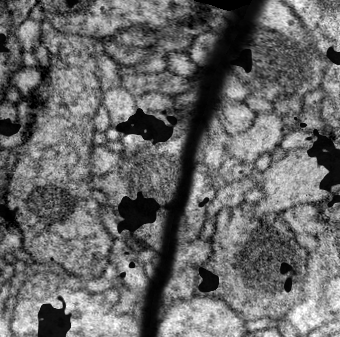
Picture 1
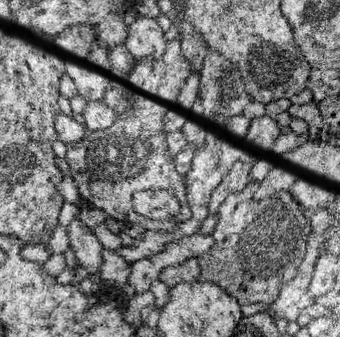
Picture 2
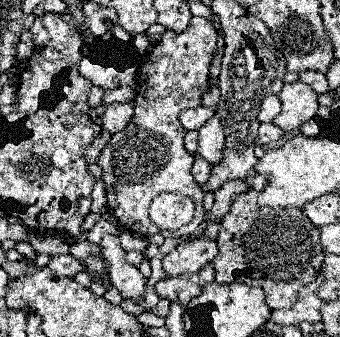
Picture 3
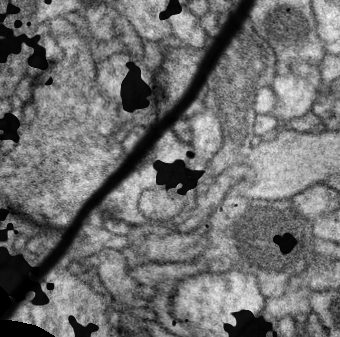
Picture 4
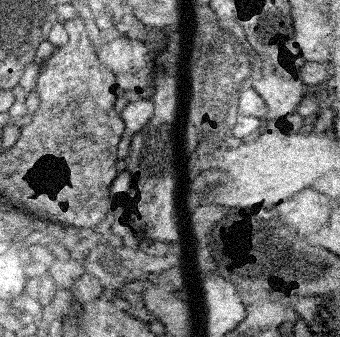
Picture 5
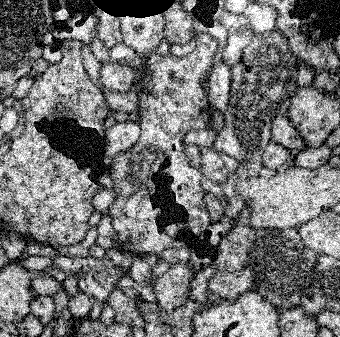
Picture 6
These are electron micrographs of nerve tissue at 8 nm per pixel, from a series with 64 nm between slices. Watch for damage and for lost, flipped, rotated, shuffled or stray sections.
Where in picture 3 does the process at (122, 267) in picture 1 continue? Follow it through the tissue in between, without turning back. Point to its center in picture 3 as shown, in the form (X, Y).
(125, 277)

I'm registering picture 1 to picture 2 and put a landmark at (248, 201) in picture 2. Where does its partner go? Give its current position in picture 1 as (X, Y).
(240, 217)

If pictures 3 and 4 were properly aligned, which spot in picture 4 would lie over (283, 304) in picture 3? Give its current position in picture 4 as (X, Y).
(277, 293)

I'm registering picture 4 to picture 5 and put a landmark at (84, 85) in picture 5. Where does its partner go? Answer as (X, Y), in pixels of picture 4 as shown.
(84, 106)

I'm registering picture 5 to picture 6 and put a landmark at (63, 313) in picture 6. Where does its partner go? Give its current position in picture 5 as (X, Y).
(65, 293)

